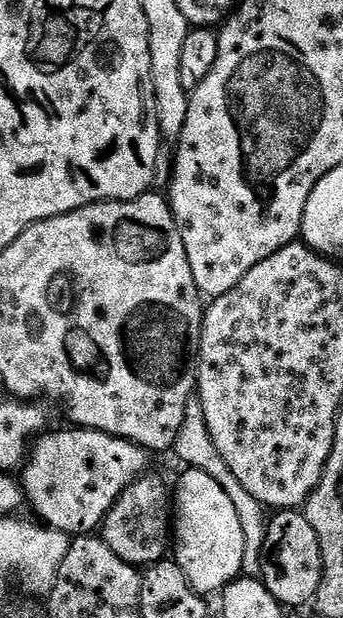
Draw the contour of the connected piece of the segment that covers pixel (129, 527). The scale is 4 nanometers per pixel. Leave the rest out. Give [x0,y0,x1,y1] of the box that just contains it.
[100,472,172,568]

